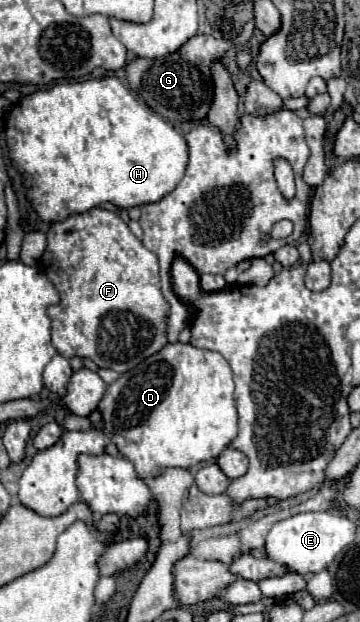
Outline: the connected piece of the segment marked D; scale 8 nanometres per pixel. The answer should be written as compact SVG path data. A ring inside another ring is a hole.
M182 342L166 344L158 354L124 372L114 384L108 386L98 404L98 412L102 416L102 430L112 434L112 442L122 456L134 462L136 474L142 480L156 478L166 468L194 468L204 460L218 458L238 432L234 380L228 362L218 352L198 350L192 344Z

